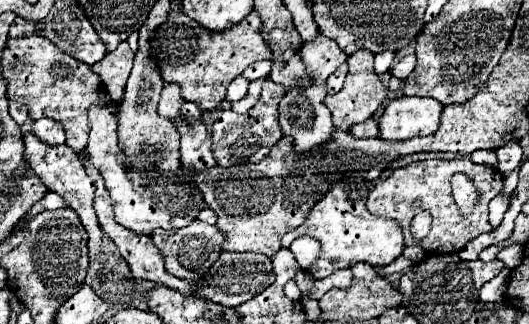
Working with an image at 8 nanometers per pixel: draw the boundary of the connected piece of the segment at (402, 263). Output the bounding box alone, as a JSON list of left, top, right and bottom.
[375,258,417,276]

